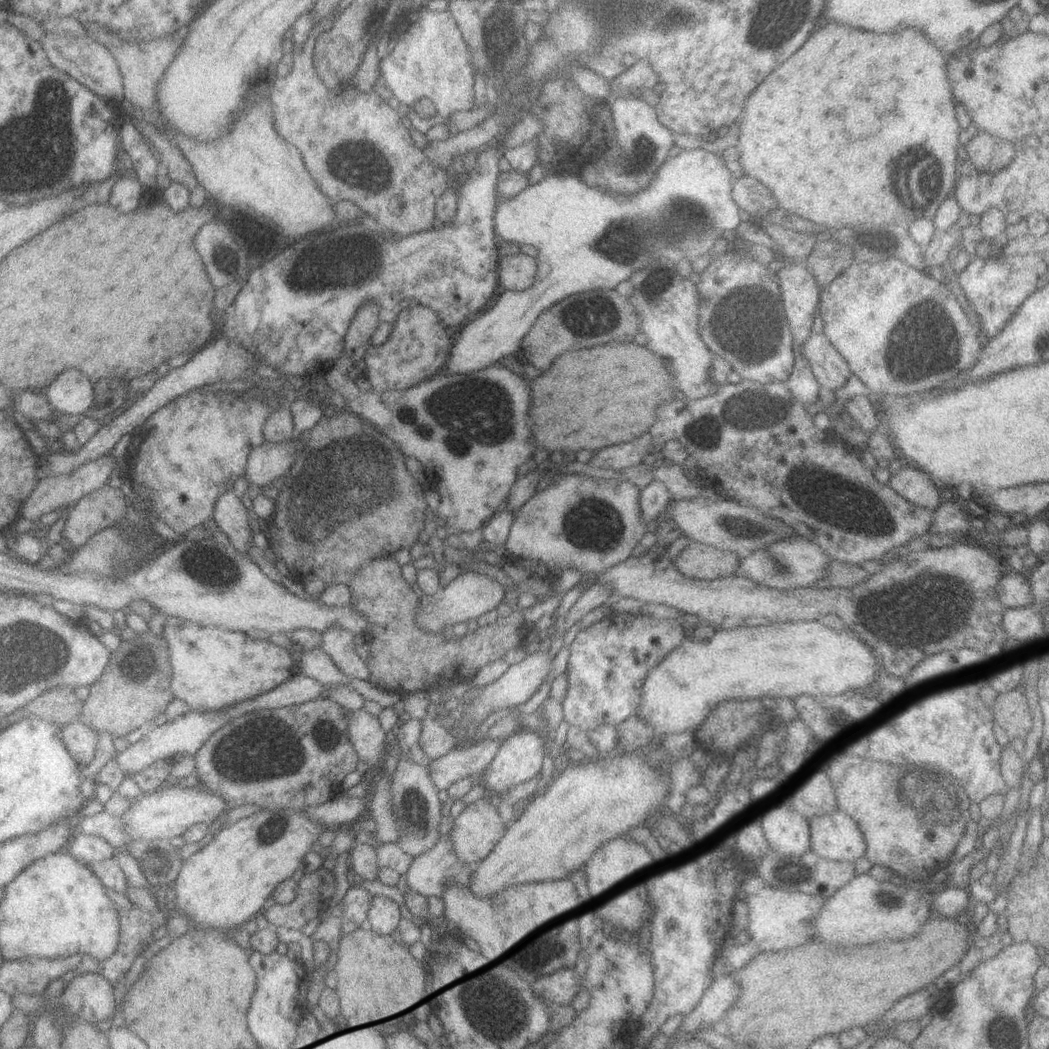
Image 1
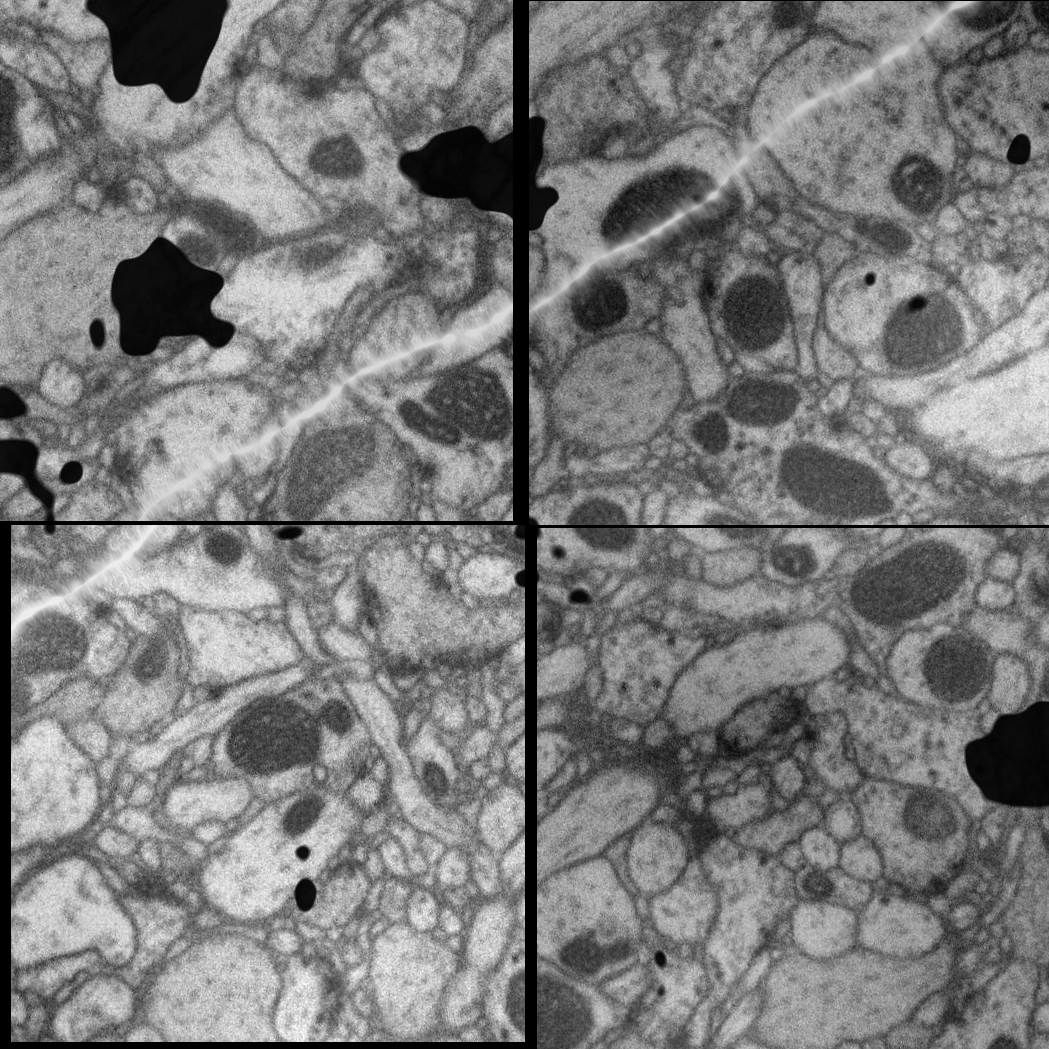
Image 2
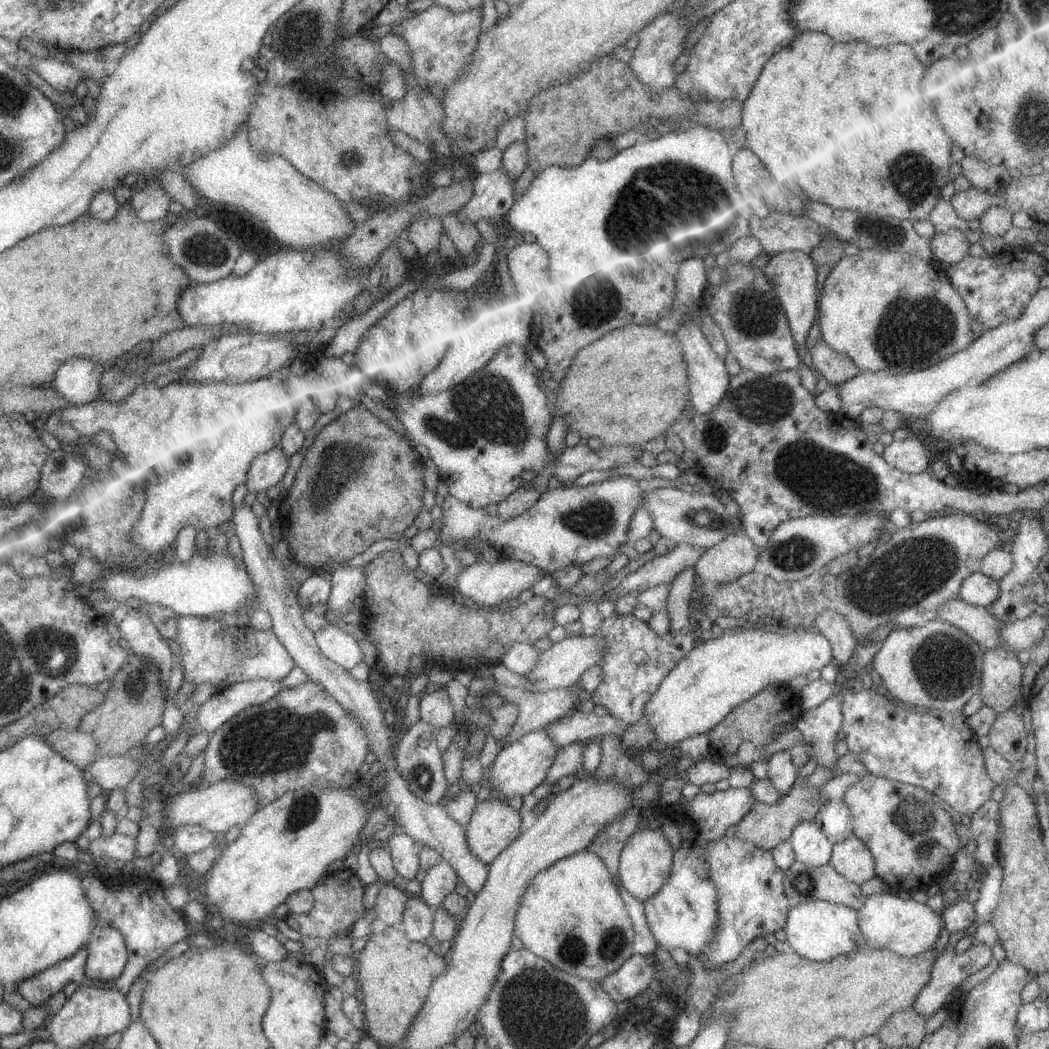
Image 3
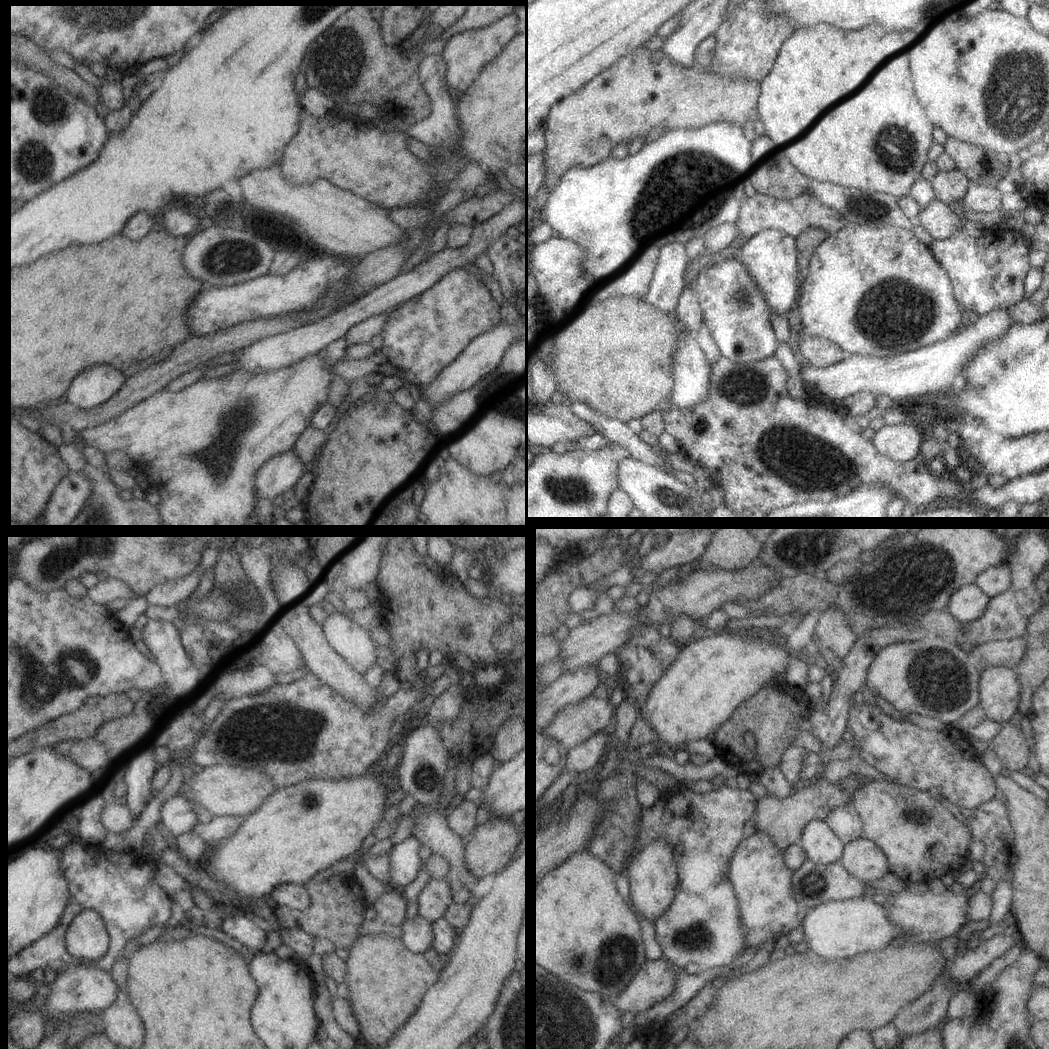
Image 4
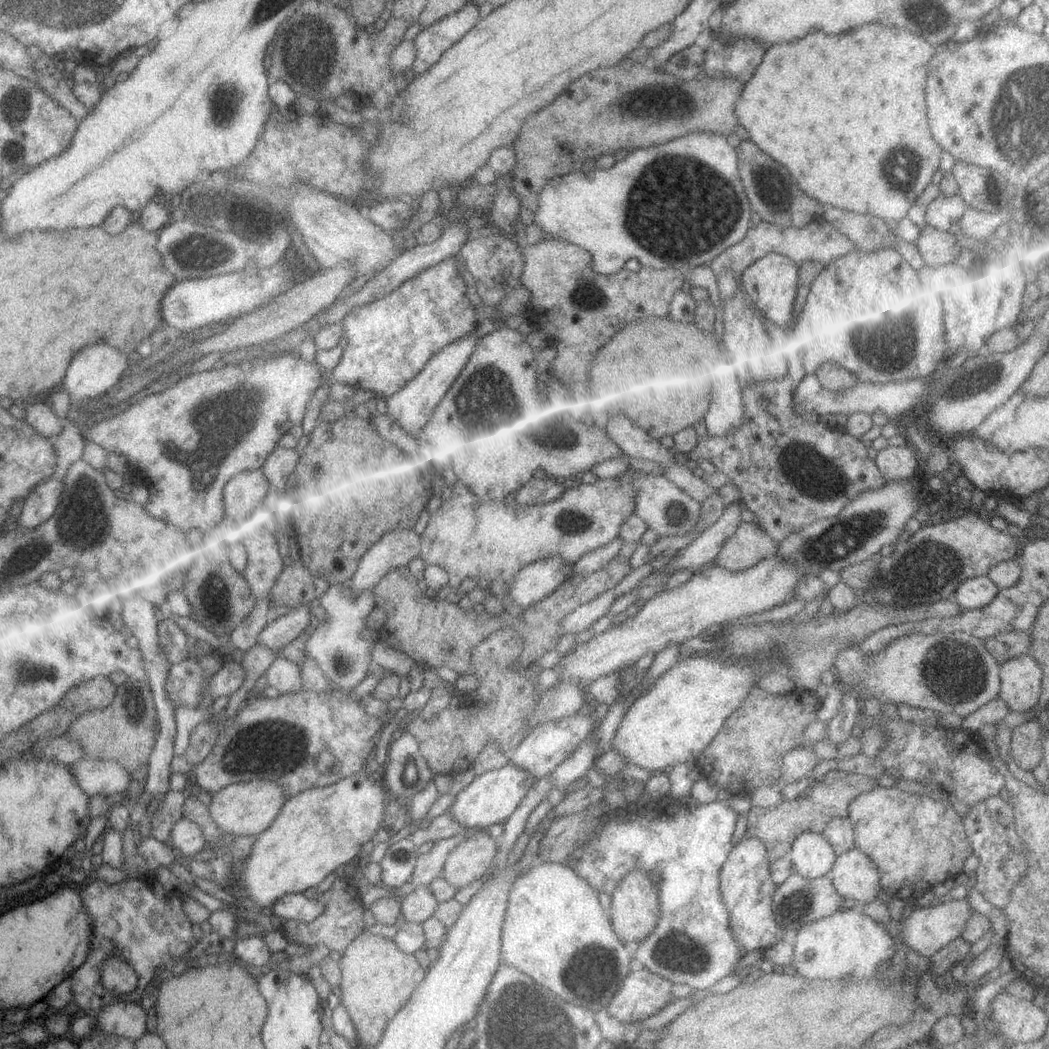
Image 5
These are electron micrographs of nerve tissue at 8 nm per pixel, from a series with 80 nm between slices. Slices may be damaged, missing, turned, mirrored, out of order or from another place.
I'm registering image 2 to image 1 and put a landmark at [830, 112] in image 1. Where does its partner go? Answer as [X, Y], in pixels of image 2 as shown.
[838, 107]

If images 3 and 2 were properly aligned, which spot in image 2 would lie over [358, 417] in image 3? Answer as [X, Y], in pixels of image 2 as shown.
[344, 411]

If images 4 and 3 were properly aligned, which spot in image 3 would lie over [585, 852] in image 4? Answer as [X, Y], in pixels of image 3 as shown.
[579, 846]

